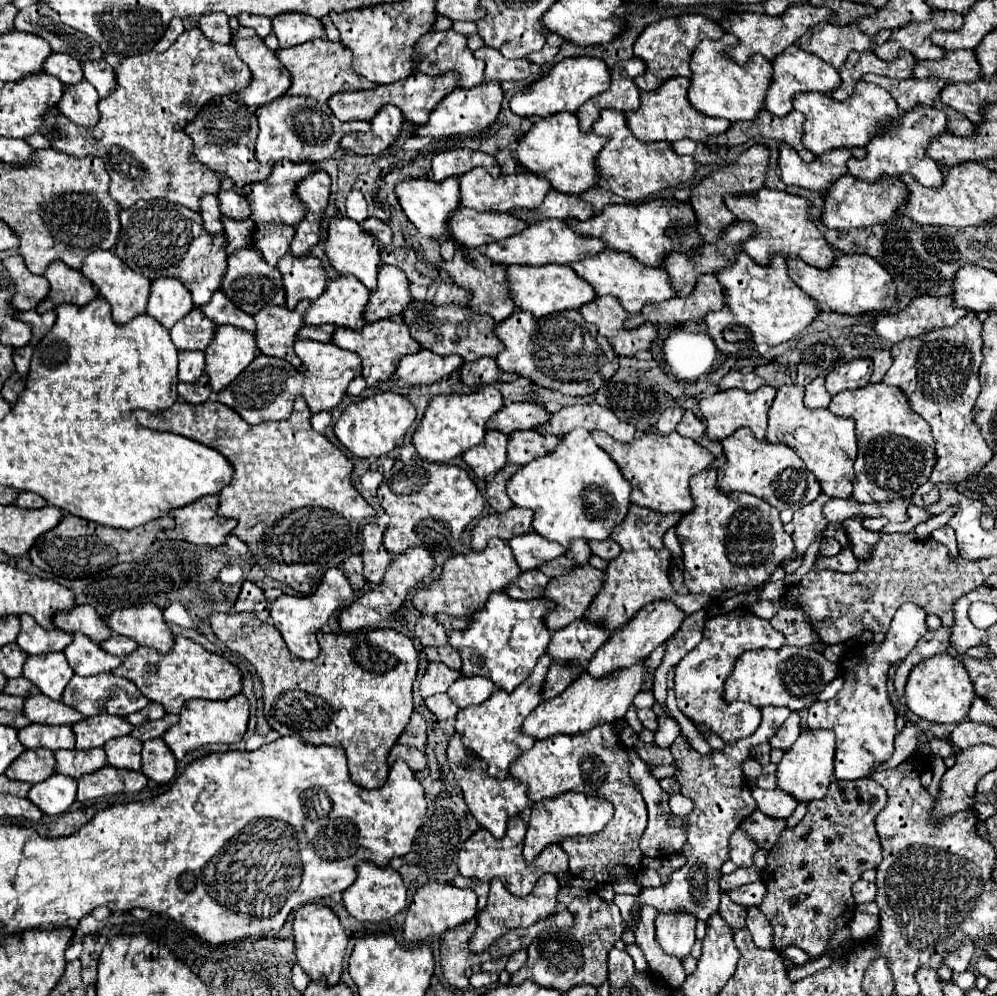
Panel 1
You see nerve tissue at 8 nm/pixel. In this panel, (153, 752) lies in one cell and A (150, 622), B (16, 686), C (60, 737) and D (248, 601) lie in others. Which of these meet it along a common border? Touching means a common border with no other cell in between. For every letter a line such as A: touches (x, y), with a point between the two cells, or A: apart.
A: apart
B: apart
C: apart
D: apart

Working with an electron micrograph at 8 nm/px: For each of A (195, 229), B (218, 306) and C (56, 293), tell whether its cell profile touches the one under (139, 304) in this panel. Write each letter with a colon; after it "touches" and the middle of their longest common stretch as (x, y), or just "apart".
A: touches (132, 268)
B: apart
C: touches (91, 282)

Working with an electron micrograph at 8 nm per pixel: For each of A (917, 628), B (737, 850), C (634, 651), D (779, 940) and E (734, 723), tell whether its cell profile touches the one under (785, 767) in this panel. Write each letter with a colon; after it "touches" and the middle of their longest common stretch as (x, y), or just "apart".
A: touches (835, 744)
B: apart
C: apart
D: touches (823, 796)
E: apart

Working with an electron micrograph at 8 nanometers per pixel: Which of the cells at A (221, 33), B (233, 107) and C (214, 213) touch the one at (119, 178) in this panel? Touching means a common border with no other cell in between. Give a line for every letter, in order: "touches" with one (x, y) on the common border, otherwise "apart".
A: touches (210, 39)
B: touches (192, 139)
C: touches (202, 197)

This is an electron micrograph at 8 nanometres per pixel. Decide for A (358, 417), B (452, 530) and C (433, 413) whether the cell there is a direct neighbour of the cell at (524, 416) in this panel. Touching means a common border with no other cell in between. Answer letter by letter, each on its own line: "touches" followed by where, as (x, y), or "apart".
A: apart
B: apart
C: touches (492, 416)

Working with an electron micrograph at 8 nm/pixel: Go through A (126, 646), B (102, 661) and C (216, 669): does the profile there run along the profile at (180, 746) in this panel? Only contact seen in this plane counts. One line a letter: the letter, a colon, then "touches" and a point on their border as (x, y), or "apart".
A: apart
B: apart
C: touches (207, 699)

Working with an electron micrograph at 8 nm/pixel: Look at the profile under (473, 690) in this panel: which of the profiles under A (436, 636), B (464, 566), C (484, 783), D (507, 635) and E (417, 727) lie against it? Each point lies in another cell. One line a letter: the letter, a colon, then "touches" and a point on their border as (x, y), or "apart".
A: apart
B: apart
C: apart
D: touches (481, 676)
E: apart

